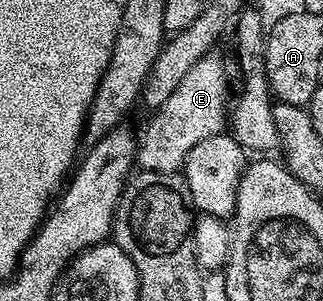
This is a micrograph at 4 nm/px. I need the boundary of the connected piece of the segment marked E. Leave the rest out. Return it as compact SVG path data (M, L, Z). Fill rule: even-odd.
M217 53L205 55L184 74L167 101L149 116L145 132L140 132L135 163L140 170L159 173L177 173L185 166L185 158L199 141L222 134L227 127L227 116L231 111L229 75L225 63Z

